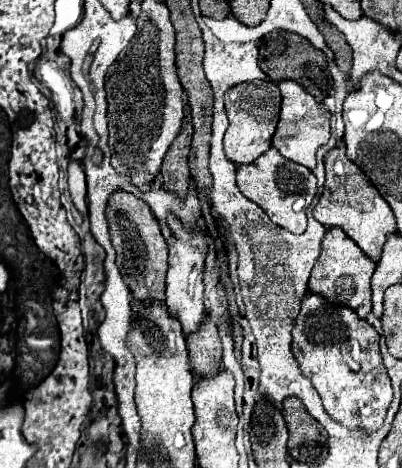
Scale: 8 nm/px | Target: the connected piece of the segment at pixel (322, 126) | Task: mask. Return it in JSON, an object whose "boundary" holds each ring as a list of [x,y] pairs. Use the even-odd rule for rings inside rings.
{"boundary":[[[294,80],[278,82],[278,90],[282,94],[282,108],[272,144],[280,150],[284,158],[312,170],[316,166],[316,150],[330,138],[330,112],[322,102],[318,102]]]}

